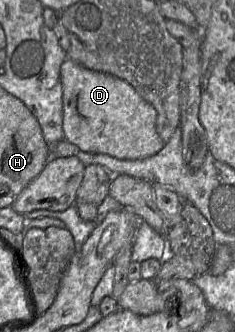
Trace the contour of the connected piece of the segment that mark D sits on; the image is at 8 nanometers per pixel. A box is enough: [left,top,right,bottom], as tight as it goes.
[60,58,165,160]

